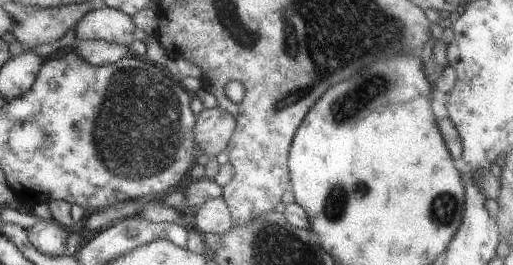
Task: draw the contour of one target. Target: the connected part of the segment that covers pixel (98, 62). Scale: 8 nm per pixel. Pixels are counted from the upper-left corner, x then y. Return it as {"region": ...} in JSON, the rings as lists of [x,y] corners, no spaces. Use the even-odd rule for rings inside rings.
{"region":[[[78,38],[76,47],[70,51],[80,55],[87,63],[94,66],[110,65],[131,55],[131,50],[120,43],[108,43],[102,40],[84,40]]]}

